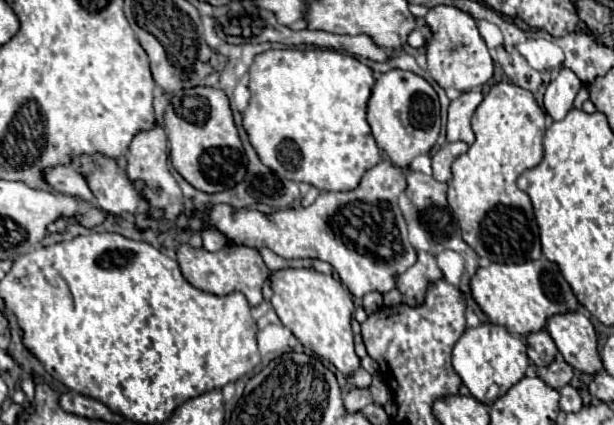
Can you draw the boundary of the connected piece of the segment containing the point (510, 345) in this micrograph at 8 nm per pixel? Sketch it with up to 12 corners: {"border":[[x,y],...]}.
{"border":[[505,326],[467,328],[453,368],[473,398],[493,404],[529,366]]}

